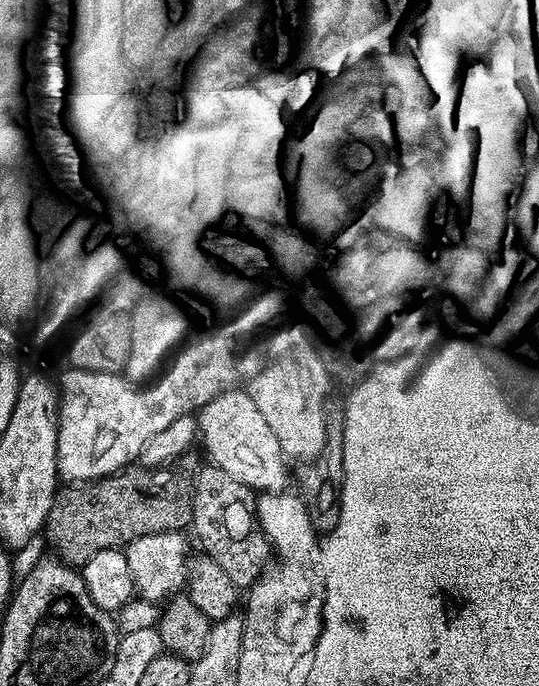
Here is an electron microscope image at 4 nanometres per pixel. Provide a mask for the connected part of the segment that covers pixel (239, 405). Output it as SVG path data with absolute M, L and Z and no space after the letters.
M239 387L230 388L223 396L216 396L200 409L198 413L198 436L204 440L204 448L213 465L222 470L276 470L276 454L284 454L282 446L278 446L278 438L274 438L270 425L262 418L258 406L254 406L254 398L246 390Z

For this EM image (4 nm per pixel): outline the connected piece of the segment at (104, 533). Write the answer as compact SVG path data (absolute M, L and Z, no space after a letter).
M129 466L121 468L118 472L111 472L109 476L103 476L100 480L90 480L87 482L77 483L75 486L64 486L57 491L56 501L50 506L50 514L44 523L43 539L48 539L48 544L53 548L55 555L63 560L65 564L73 566L82 566L94 554L98 554L98 550L110 550L111 548L119 548L121 550L127 548L130 542L134 542L134 538L142 538L146 534L166 534L167 532L178 532L187 529L192 523L192 489L194 487L194 476L190 471L184 468L176 468L180 466L165 466L162 468L141 468L139 466Z

